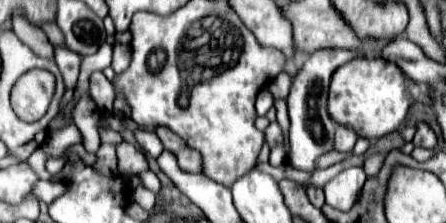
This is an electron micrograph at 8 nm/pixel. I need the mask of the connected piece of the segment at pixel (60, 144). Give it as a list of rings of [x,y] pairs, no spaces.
[[[70,125],[70,127],[64,127],[64,129],[60,129],[60,131],[52,131],[46,141],[48,141],[48,143],[44,143],[46,155],[58,159],[58,157],[62,157],[62,153],[64,153],[70,145],[82,143],[82,135],[80,135],[80,131],[78,131],[74,125]]]

